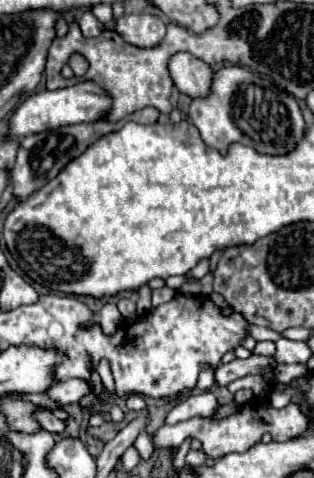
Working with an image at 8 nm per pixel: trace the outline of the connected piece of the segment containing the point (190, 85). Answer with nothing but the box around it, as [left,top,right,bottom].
[169,51,213,97]

